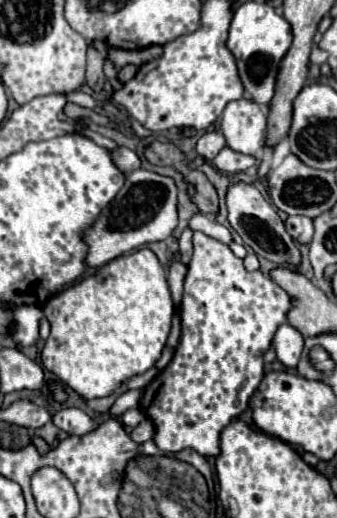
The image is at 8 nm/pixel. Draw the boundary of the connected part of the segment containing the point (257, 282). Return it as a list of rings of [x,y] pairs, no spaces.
[[[201,231],[193,233],[193,257],[189,261],[189,271],[185,275],[185,291],[183,291],[183,301],[181,301],[181,341],[179,341],[179,345],[175,349],[175,355],[173,355],[171,363],[161,371],[161,375],[157,375],[157,379],[153,379],[153,383],[149,383],[145,387],[145,393],[143,393],[143,399],[141,399],[143,411],[147,413],[147,417],[155,425],[153,441],[157,443],[157,447],[161,451],[165,451],[165,453],[179,453],[179,451],[191,447],[199,455],[205,455],[205,457],[217,457],[221,453],[221,447],[219,447],[221,431],[223,431],[223,427],[227,427],[237,415],[241,415],[249,407],[249,401],[251,401],[253,393],[257,391],[257,387],[259,387],[259,383],[261,383],[261,379],[265,375],[265,371],[263,371],[263,355],[271,347],[271,341],[273,341],[279,325],[287,323],[287,313],[289,311],[291,311],[291,297],[287,295],[287,291],[283,291],[279,285],[275,285],[261,271],[247,271],[245,265],[243,265],[243,259],[239,259],[229,249],[229,245],[225,245],[225,243],[205,235]]]

